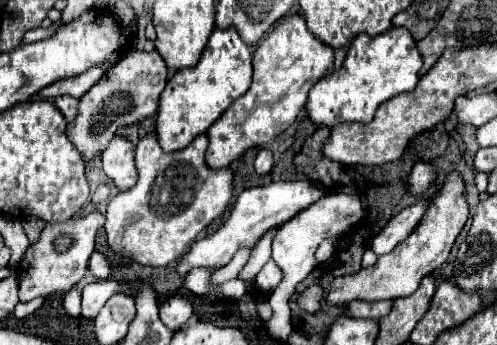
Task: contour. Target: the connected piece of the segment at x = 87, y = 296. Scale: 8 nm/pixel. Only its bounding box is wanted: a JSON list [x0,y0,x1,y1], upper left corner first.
[82,279,132,319]

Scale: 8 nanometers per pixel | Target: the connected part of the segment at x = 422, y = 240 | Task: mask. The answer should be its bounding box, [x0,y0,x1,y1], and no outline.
[326,173,468,305]

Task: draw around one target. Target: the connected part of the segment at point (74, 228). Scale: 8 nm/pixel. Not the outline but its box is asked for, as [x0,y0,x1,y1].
[16,211,104,303]

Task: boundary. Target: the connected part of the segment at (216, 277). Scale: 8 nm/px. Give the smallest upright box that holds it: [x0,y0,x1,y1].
[210,249,250,285]

